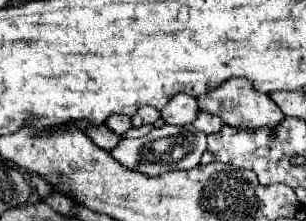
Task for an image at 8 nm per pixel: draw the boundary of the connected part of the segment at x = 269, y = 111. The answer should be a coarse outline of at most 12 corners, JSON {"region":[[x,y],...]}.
{"region":[[247,79],[197,97],[231,127],[275,127],[285,115]]}

